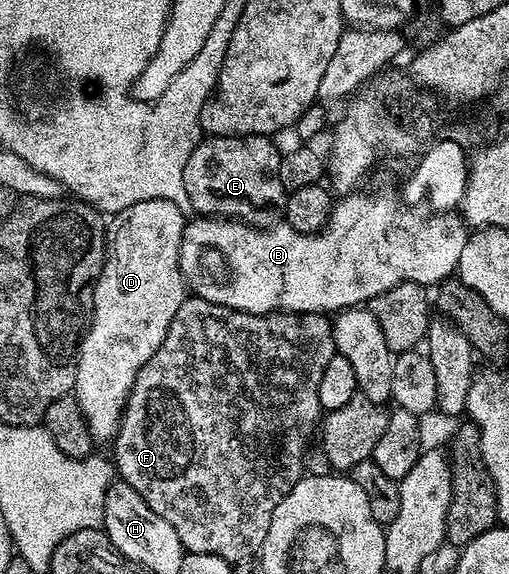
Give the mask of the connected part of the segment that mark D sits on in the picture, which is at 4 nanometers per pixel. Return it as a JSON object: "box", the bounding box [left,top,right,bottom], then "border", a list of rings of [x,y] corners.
{"box":[74,200,186,442],"border":[[[166,200],[134,202],[134,206],[126,206],[126,210],[115,213],[106,228],[104,265],[94,290],[92,319],[80,341],[74,389],[78,406],[82,406],[82,414],[96,442],[115,441],[136,376],[140,368],[150,362],[158,346],[162,346],[166,330],[170,330],[170,322],[174,322],[175,308],[182,306],[186,298],[186,281],[178,266],[177,253],[168,252],[164,245],[168,240],[168,212],[170,205]]]}

